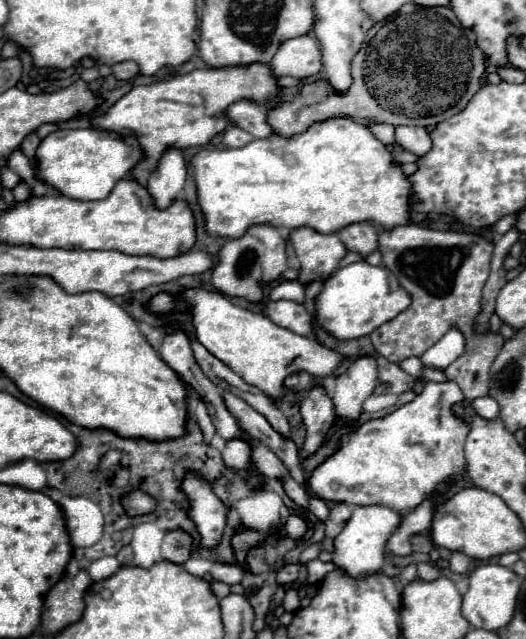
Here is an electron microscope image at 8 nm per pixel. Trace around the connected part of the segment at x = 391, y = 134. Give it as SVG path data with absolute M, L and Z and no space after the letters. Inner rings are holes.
M371 125L369 129L385 145L397 145L397 141L395 141L395 127L393 125Z

